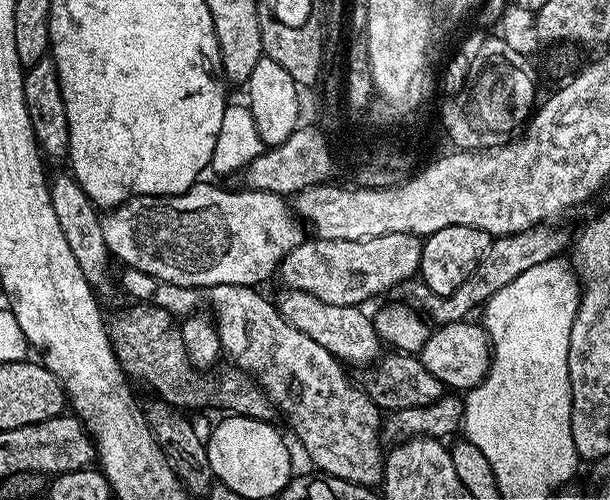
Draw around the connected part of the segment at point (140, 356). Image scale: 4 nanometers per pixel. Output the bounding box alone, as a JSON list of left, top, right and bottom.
[108,302,273,420]

